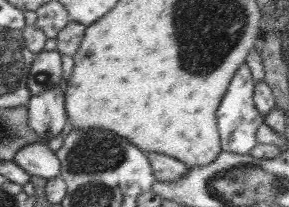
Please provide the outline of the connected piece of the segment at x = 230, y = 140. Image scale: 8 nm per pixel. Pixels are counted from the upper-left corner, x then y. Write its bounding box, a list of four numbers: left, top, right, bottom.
[217,63,264,154]

